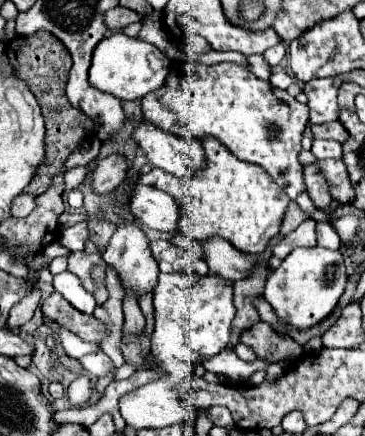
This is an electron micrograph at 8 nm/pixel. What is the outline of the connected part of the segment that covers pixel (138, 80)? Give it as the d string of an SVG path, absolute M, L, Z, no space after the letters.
M114 33L108 39L102 39L94 49L92 67L90 67L90 85L116 95L122 101L142 99L146 93L160 89L168 77L170 59L154 45L144 43L136 37L128 37L124 33Z

